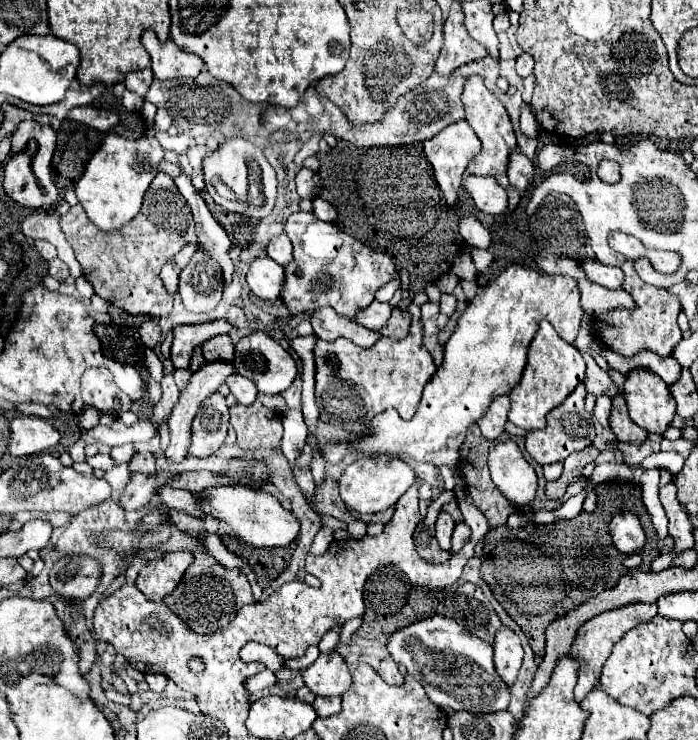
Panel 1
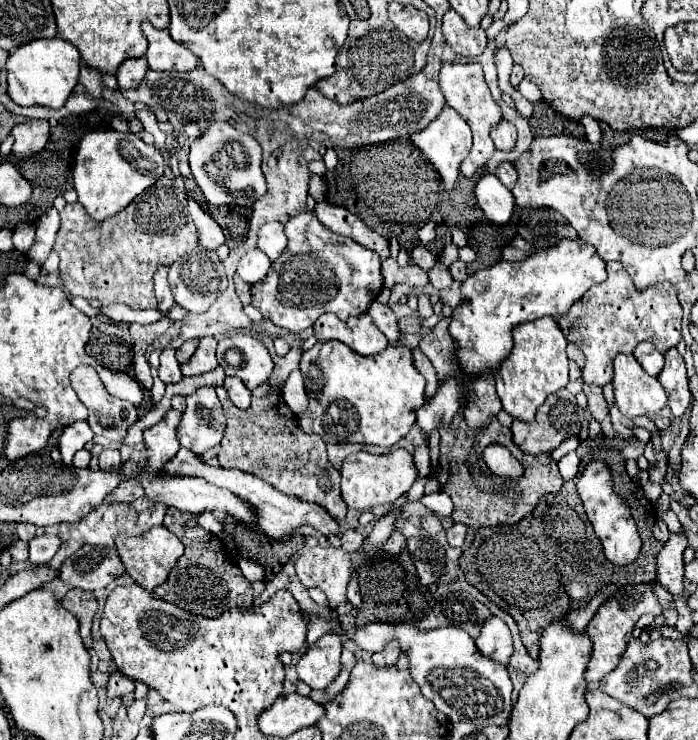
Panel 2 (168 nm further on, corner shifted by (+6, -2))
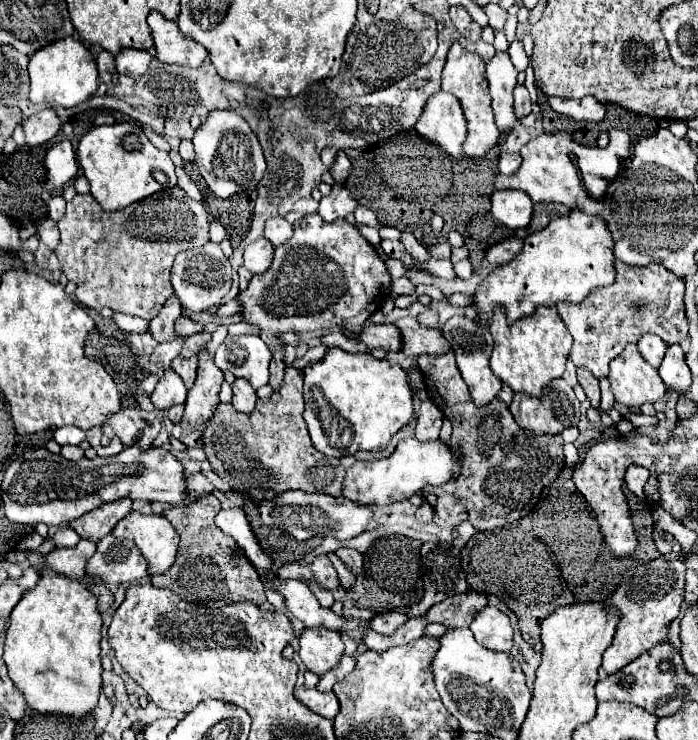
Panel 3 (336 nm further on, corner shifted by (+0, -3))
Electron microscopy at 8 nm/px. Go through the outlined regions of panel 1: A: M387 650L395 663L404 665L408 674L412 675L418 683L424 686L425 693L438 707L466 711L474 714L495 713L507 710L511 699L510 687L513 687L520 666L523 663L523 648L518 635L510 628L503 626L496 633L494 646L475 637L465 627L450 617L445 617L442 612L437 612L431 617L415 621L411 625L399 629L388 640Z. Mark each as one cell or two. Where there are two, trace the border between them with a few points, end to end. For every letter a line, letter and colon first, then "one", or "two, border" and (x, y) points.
A: two, border (493, 646), (492, 661), (494, 668), (509, 687)

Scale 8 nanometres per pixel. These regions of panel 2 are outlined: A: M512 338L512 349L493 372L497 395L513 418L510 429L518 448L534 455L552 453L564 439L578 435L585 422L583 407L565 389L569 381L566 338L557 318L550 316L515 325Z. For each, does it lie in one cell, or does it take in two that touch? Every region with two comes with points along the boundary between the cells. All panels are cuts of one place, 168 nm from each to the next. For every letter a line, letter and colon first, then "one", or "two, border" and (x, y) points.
A: two, border (564, 388), (562, 387), (552, 392), (535, 411), (531, 420), (513, 418)

